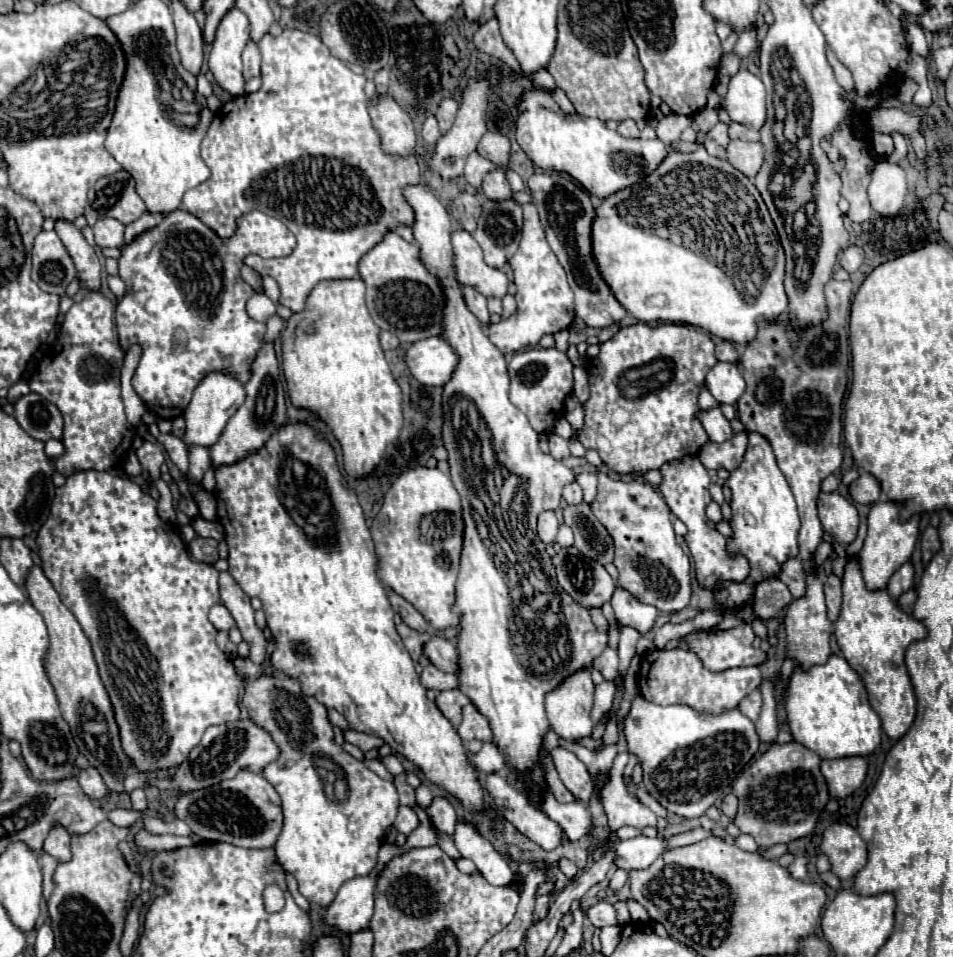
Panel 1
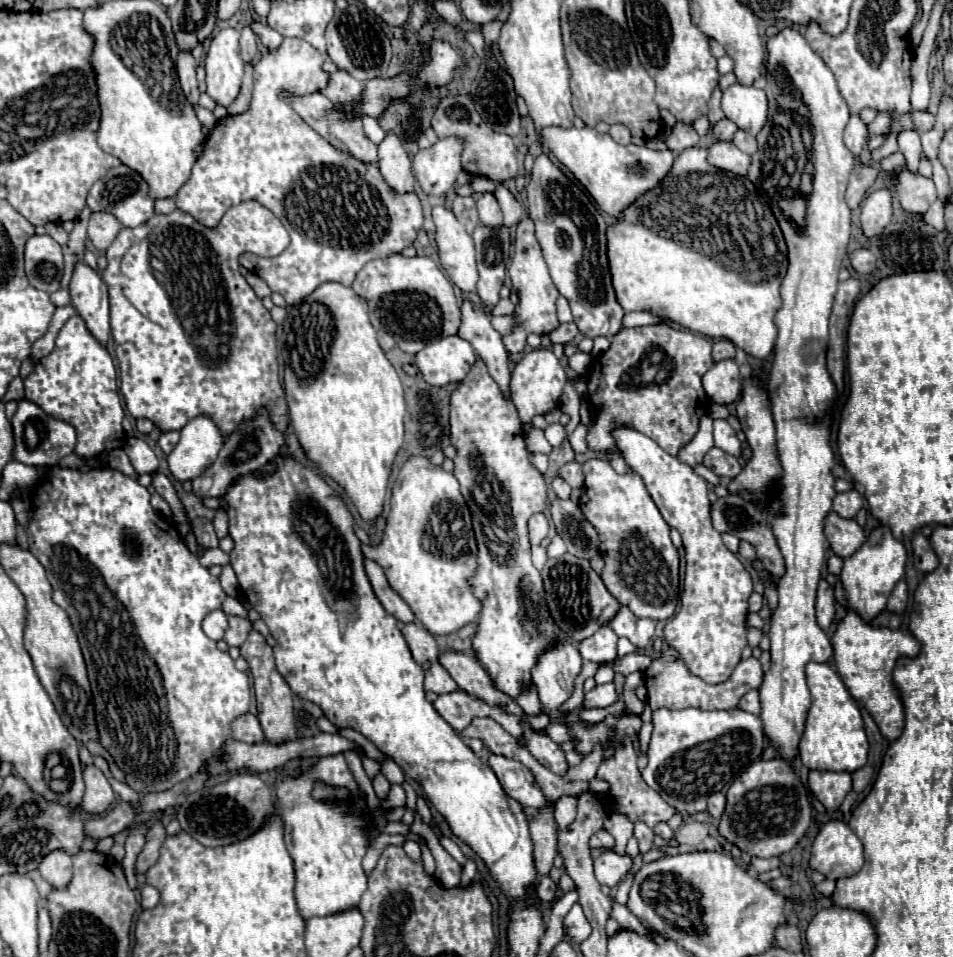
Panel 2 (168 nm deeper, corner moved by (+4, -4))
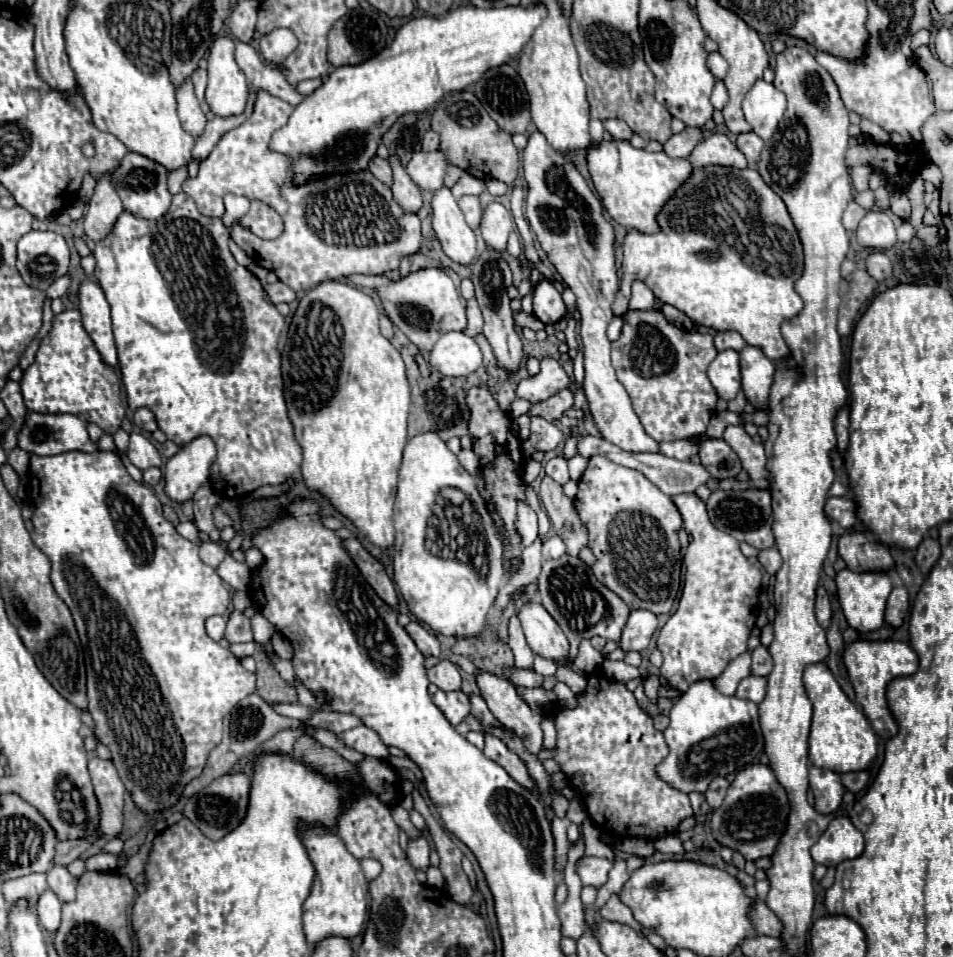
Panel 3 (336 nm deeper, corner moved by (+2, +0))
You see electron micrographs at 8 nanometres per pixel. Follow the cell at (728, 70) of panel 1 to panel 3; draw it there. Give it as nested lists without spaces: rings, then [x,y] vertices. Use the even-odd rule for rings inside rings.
[[[720,80],[720,82],[714,86],[714,92],[712,92],[712,106],[714,106],[716,110],[722,110],[726,102],[728,102],[728,92],[726,92],[724,82]]]

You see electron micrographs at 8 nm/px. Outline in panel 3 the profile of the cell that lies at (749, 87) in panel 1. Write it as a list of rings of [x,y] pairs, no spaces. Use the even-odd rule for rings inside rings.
[[[758,80],[742,102],[742,110],[748,124],[762,140],[772,138],[772,134],[784,118],[786,108],[786,94],[764,80]]]

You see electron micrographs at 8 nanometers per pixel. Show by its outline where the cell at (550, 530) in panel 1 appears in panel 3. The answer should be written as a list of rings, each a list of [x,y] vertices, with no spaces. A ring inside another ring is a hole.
[[[518,502],[518,510],[516,510],[516,532],[520,534],[520,540],[522,540],[522,548],[530,546],[536,536],[538,536],[538,516],[536,512],[526,504],[526,502]]]

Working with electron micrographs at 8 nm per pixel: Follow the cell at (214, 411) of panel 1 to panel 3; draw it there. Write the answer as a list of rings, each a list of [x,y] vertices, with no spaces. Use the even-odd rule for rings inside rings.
[[[200,436],[184,446],[176,456],[166,462],[164,492],[172,502],[184,504],[192,500],[194,492],[210,478],[210,462],[216,458],[212,438]]]

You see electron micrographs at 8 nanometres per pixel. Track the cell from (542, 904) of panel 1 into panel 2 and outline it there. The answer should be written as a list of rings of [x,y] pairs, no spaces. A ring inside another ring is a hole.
[[[542,876],[536,886],[536,896],[540,902],[554,902],[556,900],[556,884],[550,880],[550,876]]]

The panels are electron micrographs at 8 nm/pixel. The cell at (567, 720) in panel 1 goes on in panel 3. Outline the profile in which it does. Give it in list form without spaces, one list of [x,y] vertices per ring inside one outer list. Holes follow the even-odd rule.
[[[526,602],[520,608],[518,618],[522,622],[526,642],[534,654],[550,658],[558,664],[566,664],[568,638],[540,602]]]

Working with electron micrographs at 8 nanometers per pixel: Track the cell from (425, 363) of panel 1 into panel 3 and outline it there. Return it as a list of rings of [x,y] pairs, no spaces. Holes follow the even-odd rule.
[[[446,332],[430,352],[430,364],[444,376],[468,376],[482,366],[482,352],[472,336]]]

